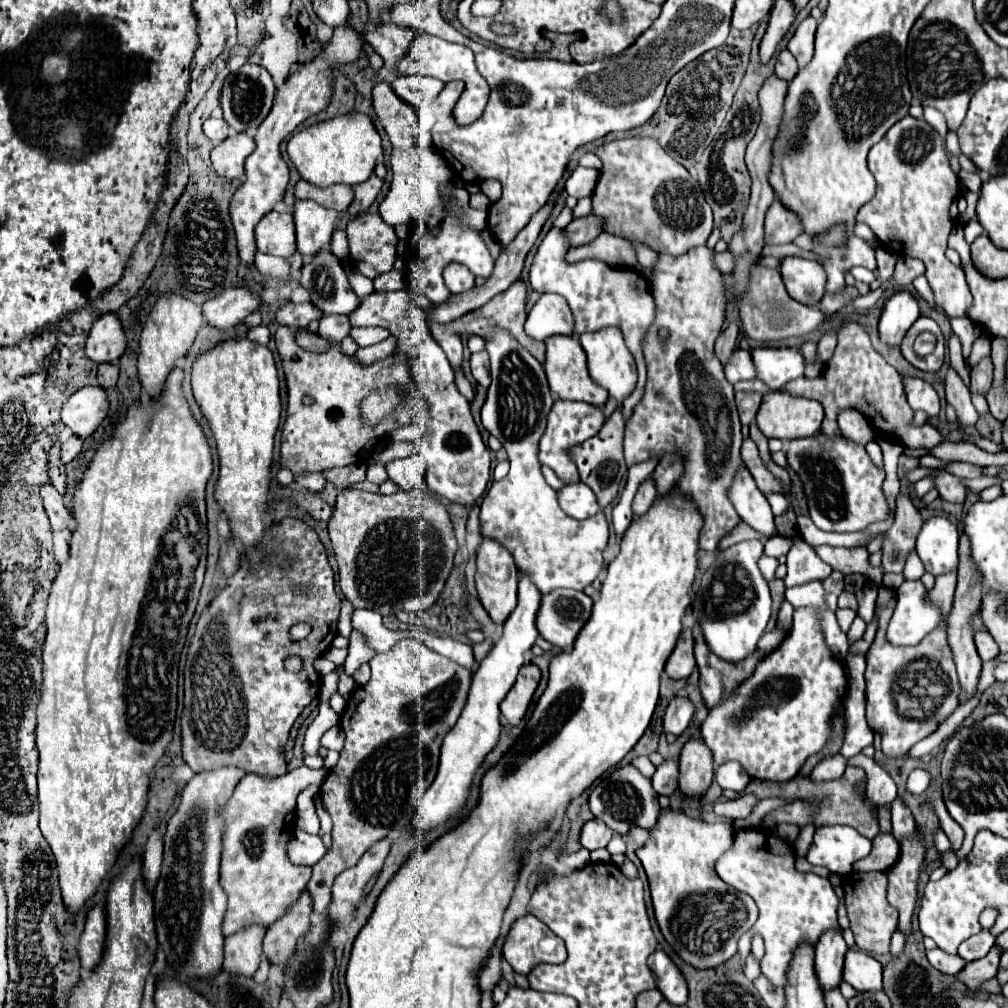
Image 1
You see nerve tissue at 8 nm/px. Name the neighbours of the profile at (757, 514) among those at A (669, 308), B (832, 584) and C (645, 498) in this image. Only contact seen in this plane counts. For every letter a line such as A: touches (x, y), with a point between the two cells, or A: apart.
A: touches (727, 493)
B: apart
C: apart

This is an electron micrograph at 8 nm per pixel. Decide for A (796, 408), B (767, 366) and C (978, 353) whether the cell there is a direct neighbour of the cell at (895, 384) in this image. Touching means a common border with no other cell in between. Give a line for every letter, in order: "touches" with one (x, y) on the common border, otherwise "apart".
A: touches (809, 398)
B: touches (792, 380)
C: apart

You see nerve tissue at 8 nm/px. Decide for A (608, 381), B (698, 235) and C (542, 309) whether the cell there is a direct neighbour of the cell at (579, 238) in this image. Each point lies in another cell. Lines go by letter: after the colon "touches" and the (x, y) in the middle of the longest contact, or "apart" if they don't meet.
A: apart
B: touches (602, 219)
C: apart

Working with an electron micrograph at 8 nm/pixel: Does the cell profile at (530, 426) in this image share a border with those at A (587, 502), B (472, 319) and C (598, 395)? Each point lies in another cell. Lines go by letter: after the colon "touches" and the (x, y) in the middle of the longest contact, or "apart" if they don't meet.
A: touches (568, 514)
B: touches (515, 340)
C: touches (548, 382)

